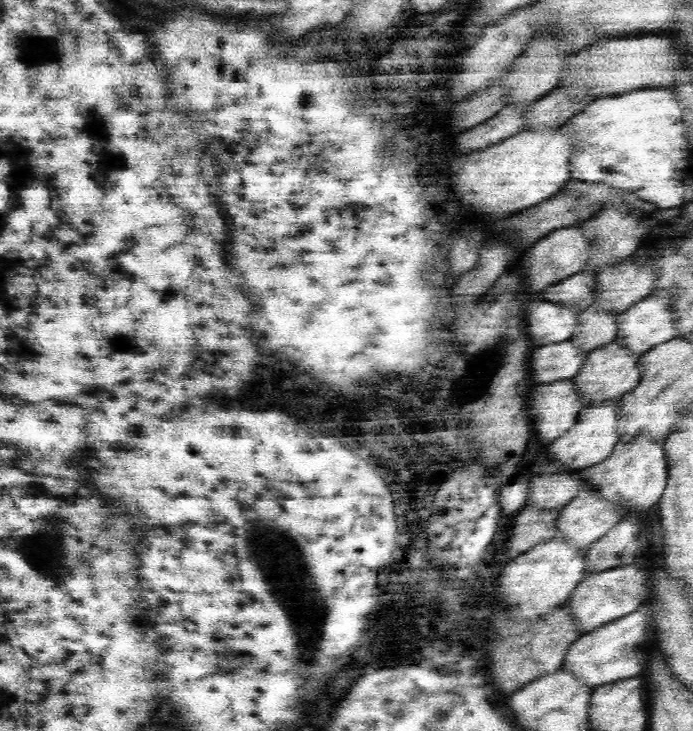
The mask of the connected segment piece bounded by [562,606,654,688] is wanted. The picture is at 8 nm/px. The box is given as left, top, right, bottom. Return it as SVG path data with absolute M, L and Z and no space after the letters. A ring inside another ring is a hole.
M642 606L620 620L607 622L598 630L590 631L590 634L578 638L569 646L562 669L578 677L582 684L593 688L612 684L621 679L638 677L638 674L642 672L642 666L646 664L646 658L644 658L644 654L640 654L640 648L644 644L648 644L648 640L650 640L648 636L652 634L652 630L648 630L648 628L654 628L654 624L650 620L650 610L646 610L646 606Z

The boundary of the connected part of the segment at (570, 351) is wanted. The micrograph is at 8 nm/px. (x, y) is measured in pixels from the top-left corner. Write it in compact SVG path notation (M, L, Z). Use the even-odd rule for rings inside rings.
M574 341L555 342L536 348L532 360L532 378L536 382L572 380L586 362L587 353L576 347Z

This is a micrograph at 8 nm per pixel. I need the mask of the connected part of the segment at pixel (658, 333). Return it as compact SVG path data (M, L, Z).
M647 296L624 314L618 313L615 344L640 356L654 345L674 339L674 311L662 300L660 296Z

